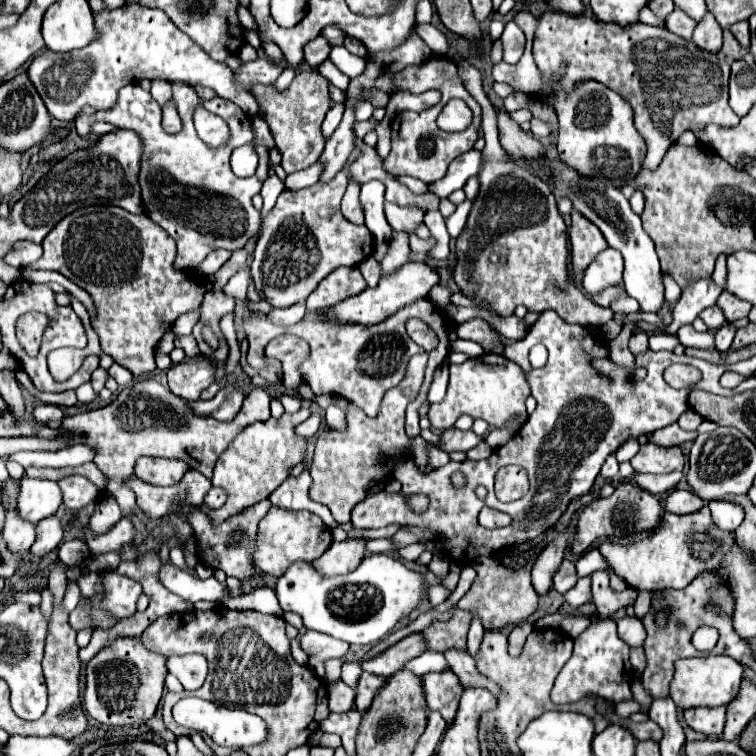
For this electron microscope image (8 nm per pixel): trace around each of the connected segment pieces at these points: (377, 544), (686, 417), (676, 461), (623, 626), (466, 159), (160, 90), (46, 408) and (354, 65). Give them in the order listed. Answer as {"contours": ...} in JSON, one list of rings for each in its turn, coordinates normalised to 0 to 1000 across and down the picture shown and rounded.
{"contours":[[[[501,712],[485,717],[485,730],[525,730],[525,722],[517,712]]],[[[909,542],[909,545],[903,545],[901,548],[901,553],[898,553],[898,563],[903,566],[903,569],[922,569],[922,563],[930,558],[930,553],[919,545],[919,542]]],[[[853,587],[845,593],[845,598],[835,606],[835,616],[840,624],[853,627],[885,627],[890,622],[903,622],[906,603],[896,590],[890,593],[872,593],[866,587]]],[[[821,817],[816,820],[816,839],[832,852],[832,854],[851,854],[851,847],[853,847],[853,831],[848,825],[845,817]]],[[[634,198],[615,201],[612,206],[602,209],[594,217],[594,225],[591,225],[589,235],[578,238],[575,243],[567,243],[567,254],[578,257],[581,262],[591,262],[597,254],[610,251],[620,235],[634,233],[634,228],[639,222],[639,214],[642,214],[639,201],[634,201]]],[[[202,106],[202,111],[200,111],[200,127],[213,140],[218,140],[226,132],[226,111],[221,106]]],[[[52,534],[44,540],[44,553],[52,558],[52,561],[60,561],[65,556],[73,556],[73,558],[81,558],[83,556],[83,542],[78,537],[70,537],[70,534]]],[[[443,61],[443,63],[438,63],[435,79],[438,79],[454,98],[459,98],[462,103],[472,103],[472,101],[483,93],[483,77],[467,74],[456,61]]]]}

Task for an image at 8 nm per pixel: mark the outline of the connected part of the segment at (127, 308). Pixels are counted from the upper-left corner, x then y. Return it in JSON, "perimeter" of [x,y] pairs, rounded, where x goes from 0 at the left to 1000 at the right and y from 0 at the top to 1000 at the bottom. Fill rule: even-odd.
{"perimeter":[[[126,272],[126,275],[104,275],[104,280],[94,280],[94,286],[86,286],[65,310],[62,310],[62,317],[57,317],[57,339],[38,349],[41,357],[73,357],[73,360],[81,360],[83,365],[89,365],[94,373],[99,373],[102,378],[107,378],[110,384],[115,384],[128,405],[128,418],[120,423],[120,431],[126,434],[126,439],[131,442],[131,450],[134,450],[134,463],[139,468],[144,468],[155,481],[165,484],[168,489],[176,492],[176,497],[187,497],[187,495],[197,495],[205,489],[205,455],[213,450],[216,444],[216,431],[218,429],[229,429],[239,415],[261,407],[266,399],[269,399],[269,389],[271,389],[271,381],[253,370],[247,362],[239,362],[237,354],[231,354],[231,317],[226,317],[221,312],[221,307],[216,307],[216,302],[210,302],[200,288],[194,288],[192,283],[173,283],[163,275],[155,275],[155,272]]]}

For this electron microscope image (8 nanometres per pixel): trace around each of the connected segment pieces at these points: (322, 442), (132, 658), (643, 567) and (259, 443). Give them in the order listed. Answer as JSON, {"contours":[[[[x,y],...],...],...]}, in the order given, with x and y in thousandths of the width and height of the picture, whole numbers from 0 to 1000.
{"contours":[[[[530,516],[512,519],[504,545],[496,553],[485,550],[480,542],[470,540],[470,534],[462,532],[459,550],[456,550],[456,561],[459,561],[456,569],[435,566],[419,577],[417,601],[414,601],[414,611],[409,619],[411,632],[414,632],[409,656],[411,656],[411,661],[430,667],[448,693],[459,693],[467,669],[475,667],[478,661],[483,661],[488,638],[512,640],[520,632],[520,624],[530,611],[546,608],[549,616],[565,616],[567,614],[567,603],[565,603],[567,590],[578,590],[589,598],[604,598],[604,595],[618,598],[639,582],[639,579],[628,577],[623,569],[610,571],[604,566],[589,569],[578,587],[567,587],[557,577],[538,579],[536,566],[533,566],[533,540],[520,537],[520,534],[533,534]]],[[[184,841],[152,844],[144,854],[134,857],[112,884],[110,931],[118,947],[142,960],[176,960],[202,950],[216,921],[218,873],[216,865],[192,857]]],[[[930,669],[925,677],[906,683],[880,677],[869,704],[829,722],[798,717],[792,730],[835,778],[864,783],[877,778],[906,778],[922,759],[946,751],[951,754],[959,733],[970,725],[970,720],[970,706],[946,698],[938,672]]],[[[399,538],[390,546],[377,545],[369,556],[356,553],[351,558],[337,558],[321,566],[321,571],[316,571],[316,577],[303,587],[300,598],[290,603],[282,622],[279,632],[282,643],[298,646],[303,653],[303,661],[295,667],[292,675],[287,675],[287,683],[292,685],[313,683],[329,669],[337,669],[340,664],[356,659],[358,651],[369,646],[377,632],[382,632],[385,619],[401,611],[406,595],[406,582],[390,574],[390,563],[406,556],[409,548],[411,542]]]]}

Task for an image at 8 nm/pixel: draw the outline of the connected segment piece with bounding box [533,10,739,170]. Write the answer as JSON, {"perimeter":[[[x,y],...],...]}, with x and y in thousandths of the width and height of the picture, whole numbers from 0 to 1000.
{"perimeter":[[[721,13],[710,19],[710,40],[705,53],[705,74],[710,87],[718,98],[718,106],[726,108],[729,101],[734,103],[731,111],[724,111],[726,119],[718,122],[716,135],[734,143],[734,132],[739,124],[753,127],[766,106],[790,106],[824,127],[837,148],[845,177],[856,188],[856,209],[851,222],[866,225],[880,206],[882,196],[909,172],[927,177],[930,169],[938,164],[948,167],[972,167],[978,164],[978,153],[962,138],[962,108],[964,108],[964,85],[956,71],[933,69],[917,56],[893,48],[882,37],[858,34],[851,29],[840,29],[835,34],[819,34],[811,29],[792,29],[790,24],[779,21],[755,21],[739,13]]]}

